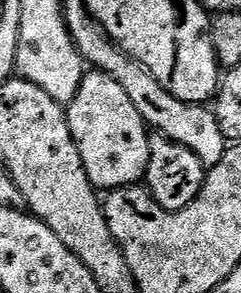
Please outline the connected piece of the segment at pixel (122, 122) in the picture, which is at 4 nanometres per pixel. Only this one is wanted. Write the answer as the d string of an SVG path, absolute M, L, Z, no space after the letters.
M96 69L90 70L81 78L75 97L67 105L67 114L73 140L79 149L79 157L83 157L83 169L87 169L87 177L93 182L94 187L108 193L117 187L131 187L144 180L149 160L150 132L139 109L131 105L131 97L127 97L123 85L119 85L115 77Z

